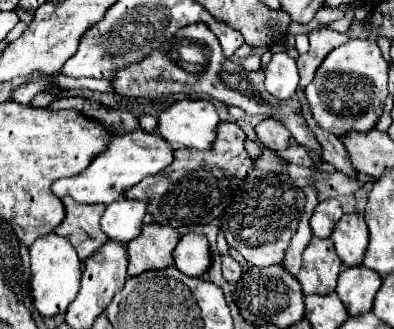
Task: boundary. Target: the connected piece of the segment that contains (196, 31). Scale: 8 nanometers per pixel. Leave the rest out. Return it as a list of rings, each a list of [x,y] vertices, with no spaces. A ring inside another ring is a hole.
[[[197,22],[197,24],[189,24],[189,26],[181,28],[169,42],[165,42],[163,48],[155,50],[143,62],[127,66],[123,70],[117,70],[115,80],[113,80],[113,88],[117,94],[135,96],[135,98],[137,96],[161,98],[161,96],[169,96],[169,94],[177,94],[177,92],[181,92],[181,94],[203,94],[203,96],[219,100],[227,106],[239,106],[247,114],[273,116],[275,120],[285,124],[285,128],[291,132],[293,140],[309,152],[309,156],[313,158],[315,164],[325,162],[323,160],[323,148],[321,148],[317,136],[305,124],[299,98],[295,96],[289,100],[275,100],[273,96],[269,96],[269,92],[265,92],[263,80],[265,80],[263,70],[245,72],[243,66],[225,58],[221,52],[217,36],[213,36],[213,32],[205,24]]]

